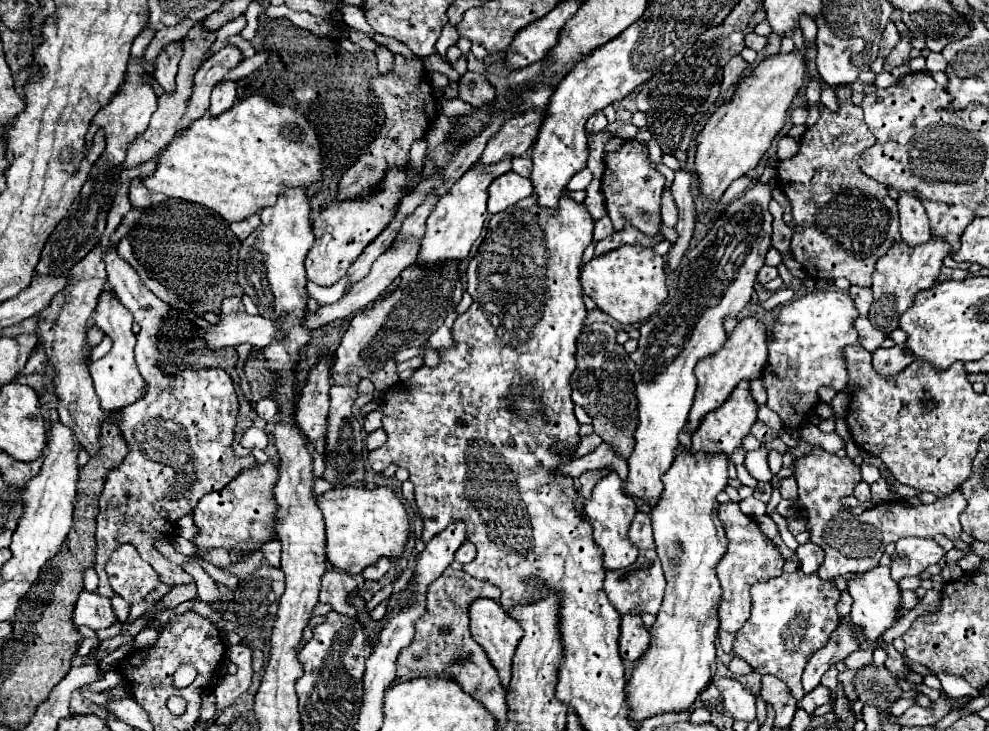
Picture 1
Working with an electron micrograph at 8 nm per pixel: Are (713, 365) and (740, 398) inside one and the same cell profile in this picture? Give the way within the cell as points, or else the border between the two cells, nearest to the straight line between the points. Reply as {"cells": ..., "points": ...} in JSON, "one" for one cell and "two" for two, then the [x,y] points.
{"cells":"two","points":[[696,430],[710,412],[720,408],[720,406],[726,403],[726,400],[729,400],[730,394],[741,383],[749,381]]}

